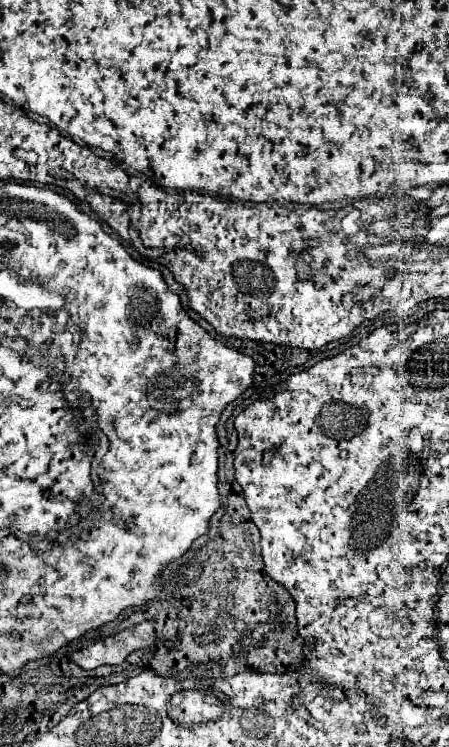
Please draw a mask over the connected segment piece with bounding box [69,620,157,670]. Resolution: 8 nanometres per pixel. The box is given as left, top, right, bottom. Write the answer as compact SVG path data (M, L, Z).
M141 622L125 631L98 640L70 656L70 661L79 664L83 670L93 670L105 664L123 664L125 658L139 650L155 644L153 622Z

